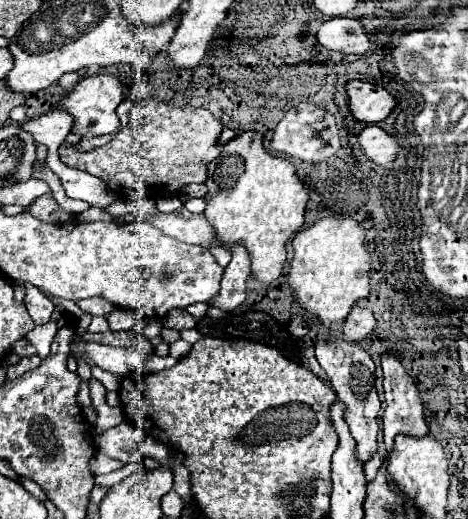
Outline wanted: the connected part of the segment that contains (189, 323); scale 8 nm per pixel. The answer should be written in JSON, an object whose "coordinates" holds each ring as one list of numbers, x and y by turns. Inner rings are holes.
{"coordinates":[[172,309,164,319,162,319,164,327,170,329,194,329,196,327,196,319,186,311,186,309]]}

